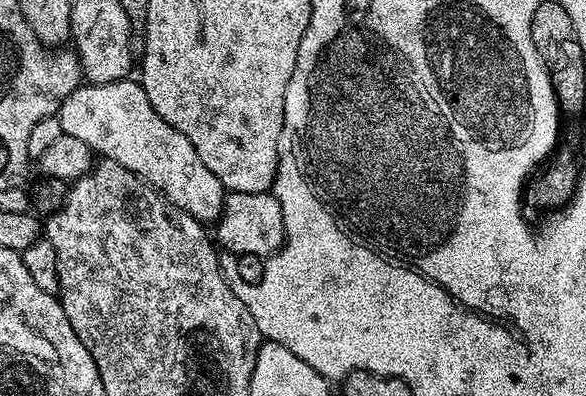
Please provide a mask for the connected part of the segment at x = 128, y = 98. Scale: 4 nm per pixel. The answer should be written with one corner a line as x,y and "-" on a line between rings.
124,79
104,85
84,83
75,89
63,101
63,106
59,108
57,114
64,134
81,139
88,144
93,154
108,161
115,161
130,173
137,174
156,193
181,211
193,215
198,221
218,222
225,196
223,184
217,179
217,175
213,175
213,171
209,171
209,167
205,167
205,163
201,163
201,155
197,155
193,143
189,143
189,139
181,135
181,131
169,127
169,123
165,123
165,119
161,119
161,115
153,111
142,84
138,80
131,80

